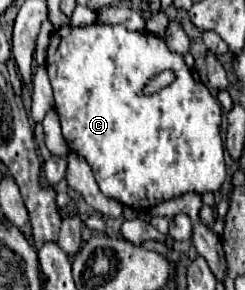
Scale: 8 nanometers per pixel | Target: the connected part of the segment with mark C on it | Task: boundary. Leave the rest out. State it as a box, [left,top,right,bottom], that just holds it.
[46,22,226,212]

